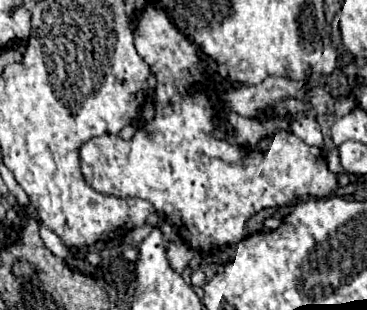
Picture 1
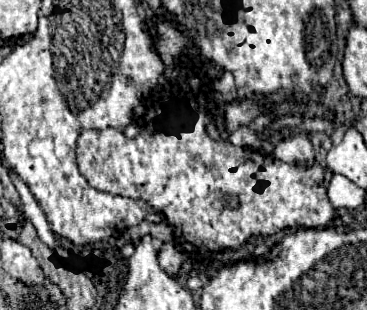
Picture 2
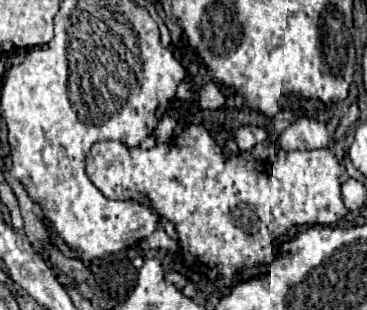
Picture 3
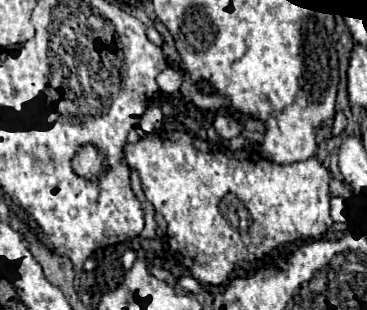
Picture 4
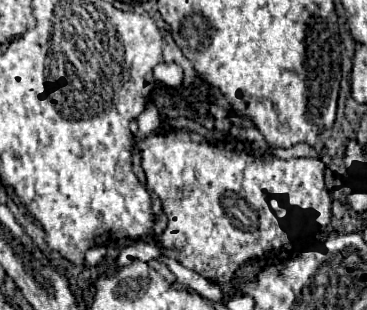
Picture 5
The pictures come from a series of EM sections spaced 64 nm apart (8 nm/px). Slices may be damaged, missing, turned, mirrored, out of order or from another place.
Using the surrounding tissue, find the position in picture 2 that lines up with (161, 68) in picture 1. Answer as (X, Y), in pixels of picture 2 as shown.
(168, 68)

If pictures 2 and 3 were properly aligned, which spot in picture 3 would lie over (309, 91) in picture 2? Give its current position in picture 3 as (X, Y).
(324, 86)

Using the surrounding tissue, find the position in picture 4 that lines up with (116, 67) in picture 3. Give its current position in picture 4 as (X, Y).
(99, 63)

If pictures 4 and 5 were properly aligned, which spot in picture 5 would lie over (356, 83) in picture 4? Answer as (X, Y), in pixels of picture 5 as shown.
(357, 77)

